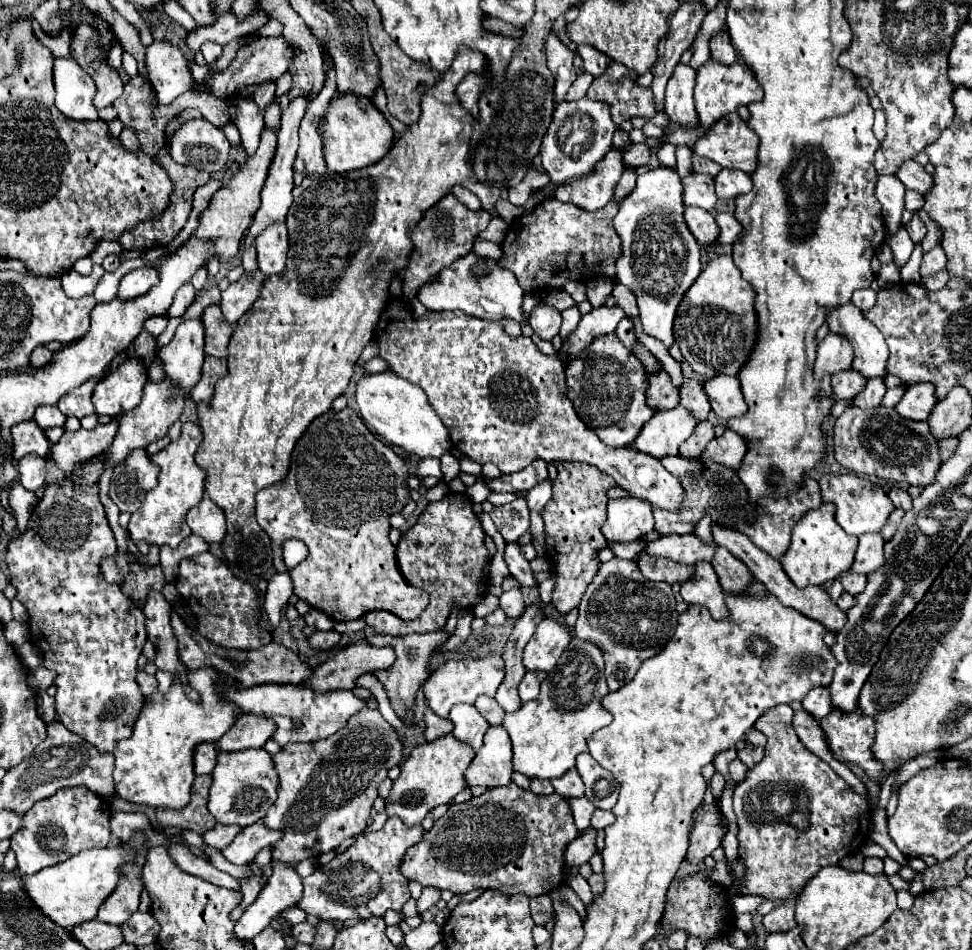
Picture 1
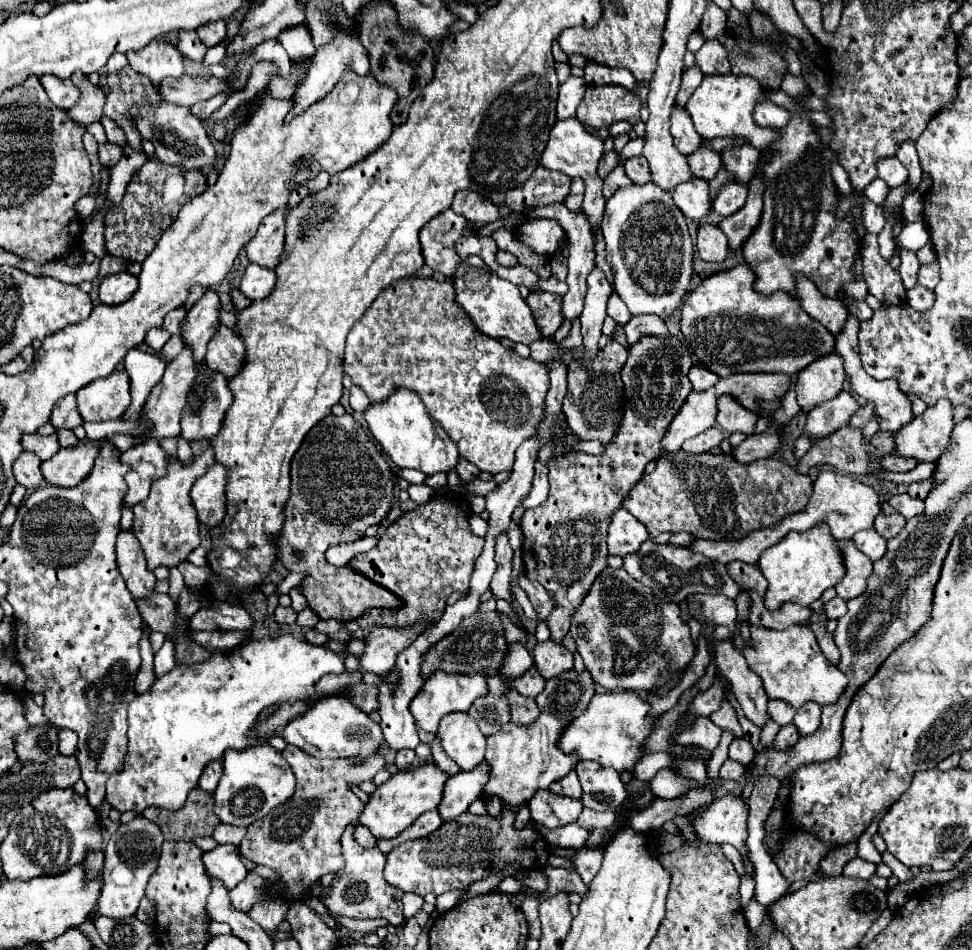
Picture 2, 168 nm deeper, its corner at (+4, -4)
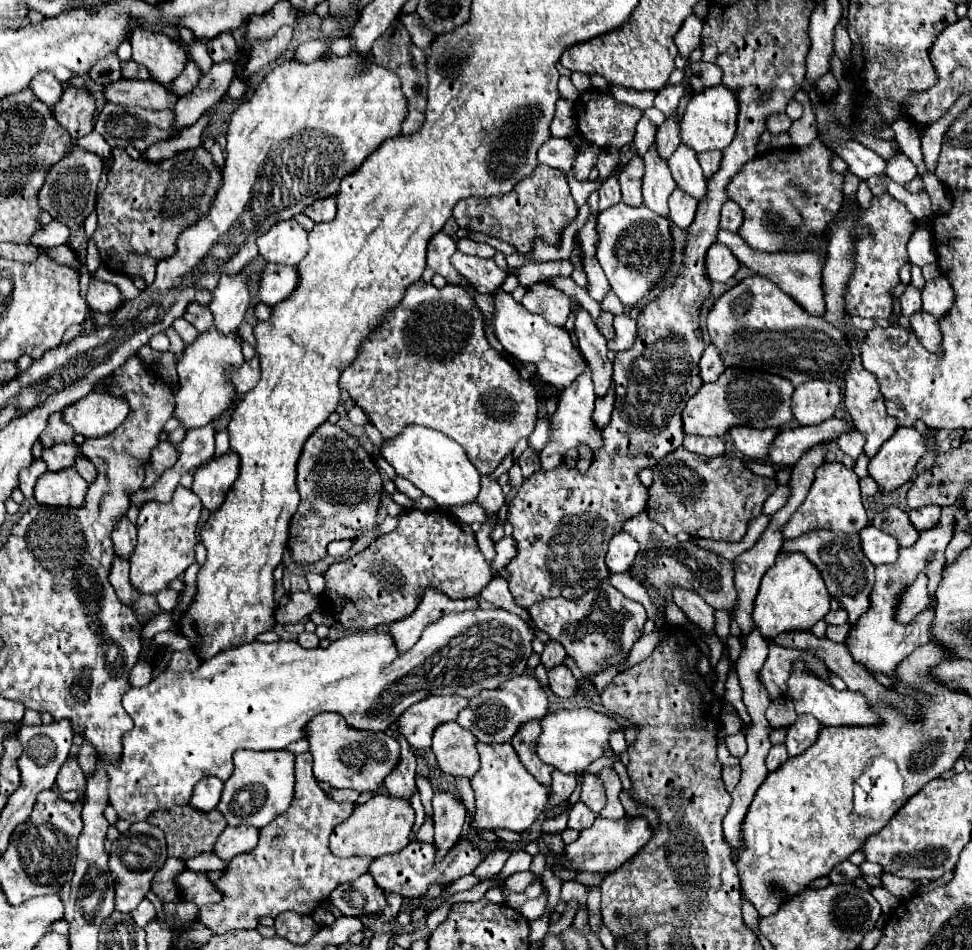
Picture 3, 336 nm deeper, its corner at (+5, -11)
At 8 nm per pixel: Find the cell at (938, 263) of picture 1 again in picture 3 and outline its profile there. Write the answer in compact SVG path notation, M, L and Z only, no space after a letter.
M944 276L928 280L922 288L922 308L932 316L944 316L954 304L954 292Z

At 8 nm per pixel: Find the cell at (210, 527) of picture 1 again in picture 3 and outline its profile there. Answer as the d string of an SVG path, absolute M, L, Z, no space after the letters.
M228 450L224 456L210 460L194 472L192 490L194 494L198 494L208 512L218 510L218 506L222 506L226 492L238 478L238 468L238 456L234 456L234 452Z

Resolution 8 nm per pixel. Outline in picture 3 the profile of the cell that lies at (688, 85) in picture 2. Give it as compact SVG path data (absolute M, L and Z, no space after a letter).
M672 114L664 120L664 124L658 128L656 132L656 146L660 152L664 152L662 156L668 158L680 144L680 118L678 114Z

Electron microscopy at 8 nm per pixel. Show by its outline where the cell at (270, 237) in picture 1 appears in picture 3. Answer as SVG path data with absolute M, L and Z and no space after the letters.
M294 218L282 220L258 238L258 250L266 262L296 266L308 254L308 232Z

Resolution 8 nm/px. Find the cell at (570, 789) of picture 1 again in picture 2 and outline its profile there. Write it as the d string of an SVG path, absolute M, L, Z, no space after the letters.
M571 769L565 777L561 777L559 781L549 785L549 791L555 795L563 795L563 797L571 797L571 799L581 799L581 789L579 789L579 781L575 777L575 769Z

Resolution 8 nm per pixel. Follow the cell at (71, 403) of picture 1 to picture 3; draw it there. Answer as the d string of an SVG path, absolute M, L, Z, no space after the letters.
M54 412L48 420L48 426L46 430L42 432L40 436L42 440L42 446L44 448L50 448L54 444L60 444L60 442L74 442L74 430L70 428L70 424L66 424L62 420L62 414L60 412Z

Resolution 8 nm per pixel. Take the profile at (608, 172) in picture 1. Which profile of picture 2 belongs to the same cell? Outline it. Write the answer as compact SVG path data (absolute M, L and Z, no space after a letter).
M547 205L547 207L537 207L533 209L525 219L555 219L565 231L567 231L567 241L569 241L569 275L567 275L567 285L569 291L563 297L563 315L567 319L577 319L583 311L583 299L587 295L587 275L595 267L595 251L593 251L593 235L591 227L587 227L587 217L581 213L571 213L565 205Z

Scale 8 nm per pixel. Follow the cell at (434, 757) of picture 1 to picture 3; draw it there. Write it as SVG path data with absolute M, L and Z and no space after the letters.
M374 794L366 804L354 808L352 816L338 824L330 836L330 848L336 856L372 856L380 858L384 854L396 854L410 842L410 832L416 814L406 798L394 798L390 794Z

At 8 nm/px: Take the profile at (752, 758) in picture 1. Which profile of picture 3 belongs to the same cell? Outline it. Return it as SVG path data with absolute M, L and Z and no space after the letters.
M738 732L734 736L726 736L726 746L728 746L732 756L742 758L746 754L746 738L744 738L744 734Z

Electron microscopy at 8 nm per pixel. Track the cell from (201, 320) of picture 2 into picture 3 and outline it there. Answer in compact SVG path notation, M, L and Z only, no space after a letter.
M242 272L236 276L222 276L208 304L214 316L214 330L220 334L236 332L238 324L244 320L248 302L248 278Z

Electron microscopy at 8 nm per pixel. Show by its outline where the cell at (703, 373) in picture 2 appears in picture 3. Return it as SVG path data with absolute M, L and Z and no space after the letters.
M706 346L702 358L700 358L700 378L704 384L712 384L714 380L718 380L718 376L724 372L724 364L722 364L722 358L718 354L718 350L714 346Z

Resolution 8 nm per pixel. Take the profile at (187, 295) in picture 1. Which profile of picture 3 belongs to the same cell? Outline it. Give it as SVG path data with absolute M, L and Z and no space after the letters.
M178 318L178 320L174 320L174 324L172 324L172 328L176 330L176 334L186 342L186 344L192 344L194 340L196 340L196 336L198 336L198 330L190 324L190 322L186 322L184 318Z

